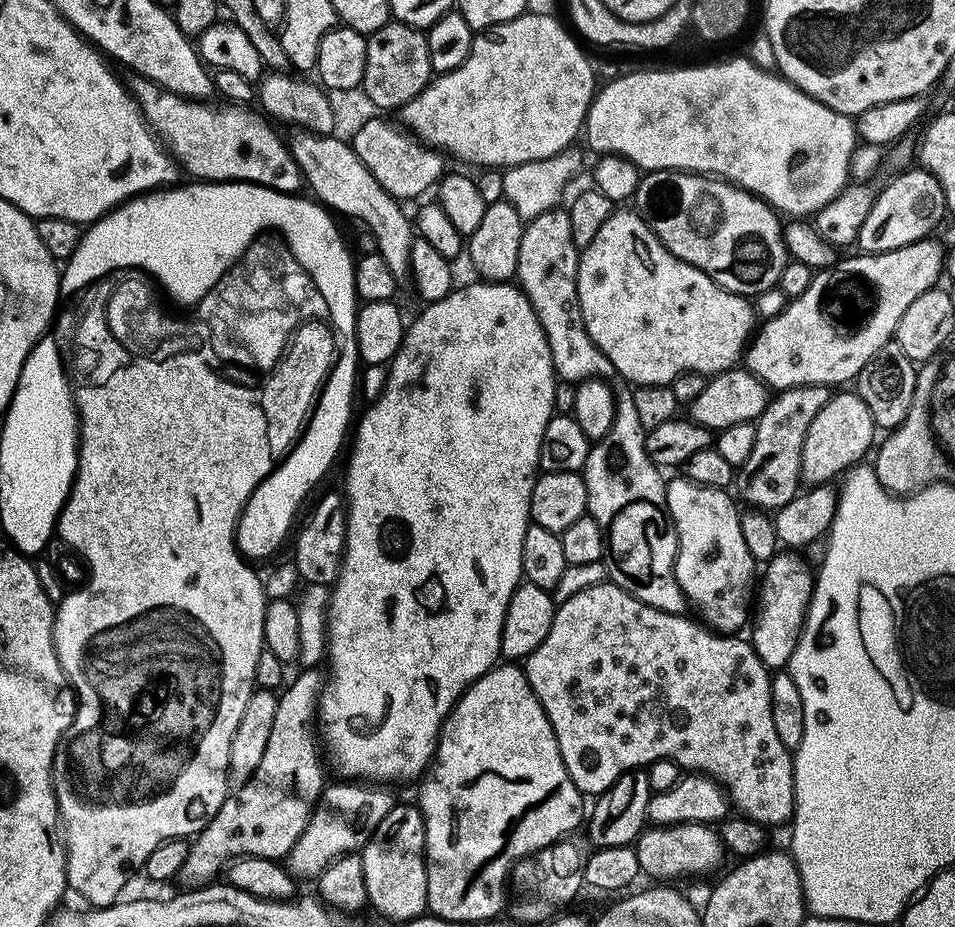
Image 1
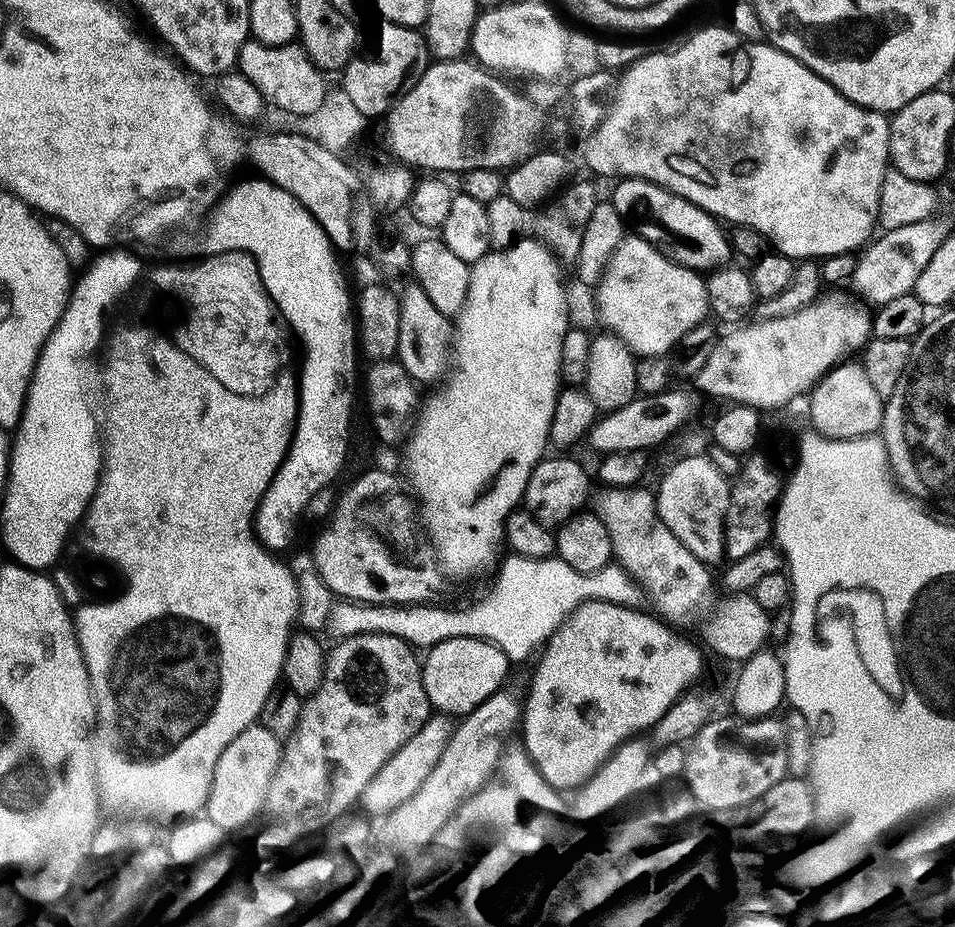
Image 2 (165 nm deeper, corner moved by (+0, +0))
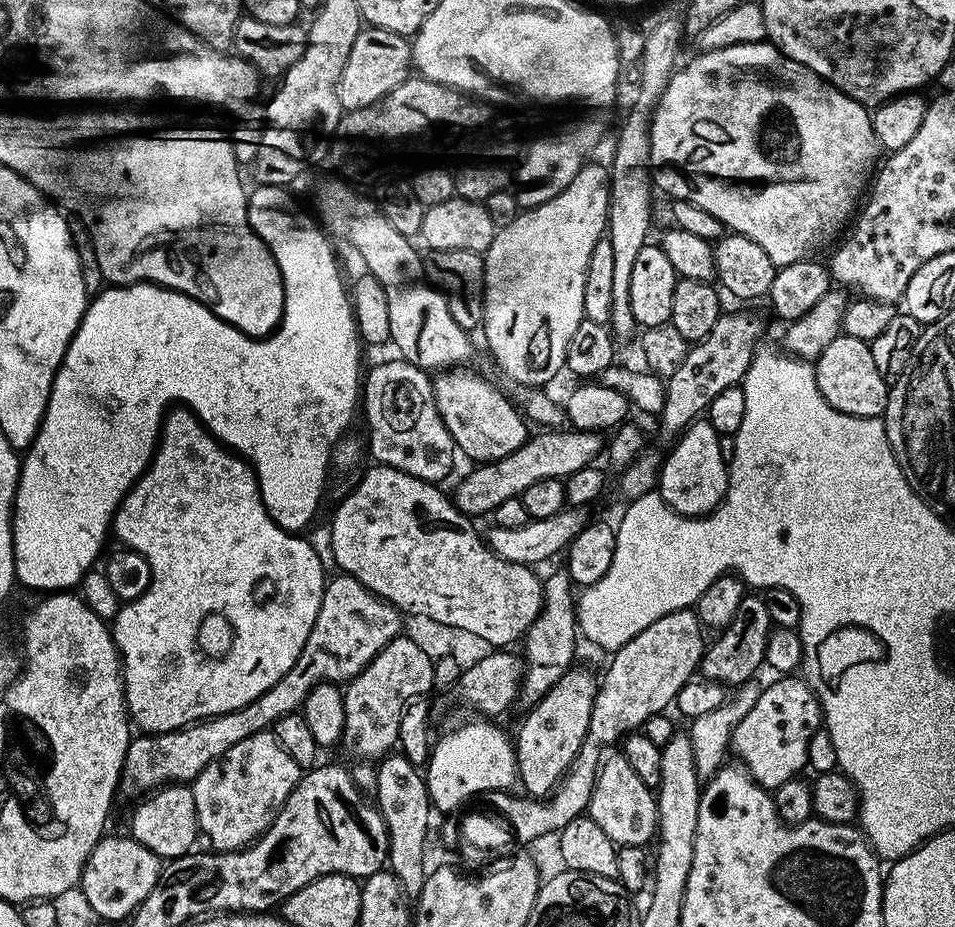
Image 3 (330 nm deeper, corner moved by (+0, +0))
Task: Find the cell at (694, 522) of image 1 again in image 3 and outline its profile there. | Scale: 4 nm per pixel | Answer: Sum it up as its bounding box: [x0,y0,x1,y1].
[660,418,729,516]

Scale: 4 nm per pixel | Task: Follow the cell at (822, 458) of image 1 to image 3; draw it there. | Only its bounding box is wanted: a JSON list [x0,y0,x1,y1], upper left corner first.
[814,334,890,418]

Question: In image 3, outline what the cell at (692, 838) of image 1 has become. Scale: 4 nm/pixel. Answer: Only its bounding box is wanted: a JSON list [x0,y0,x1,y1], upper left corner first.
[587,754,658,847]

